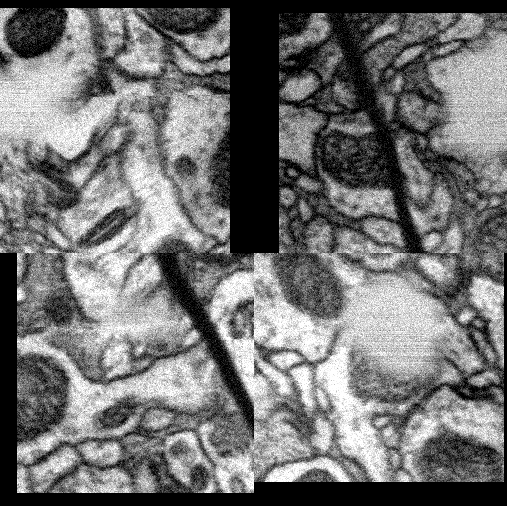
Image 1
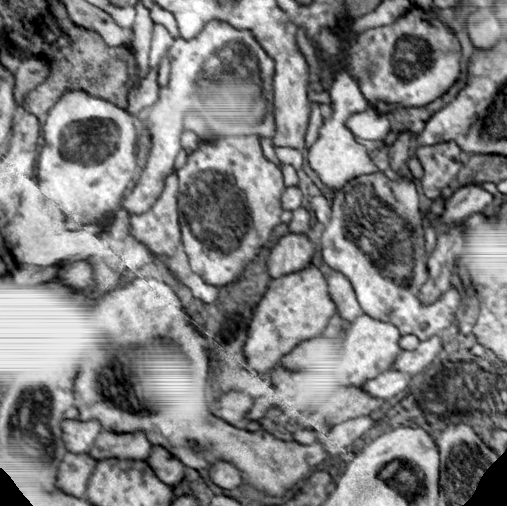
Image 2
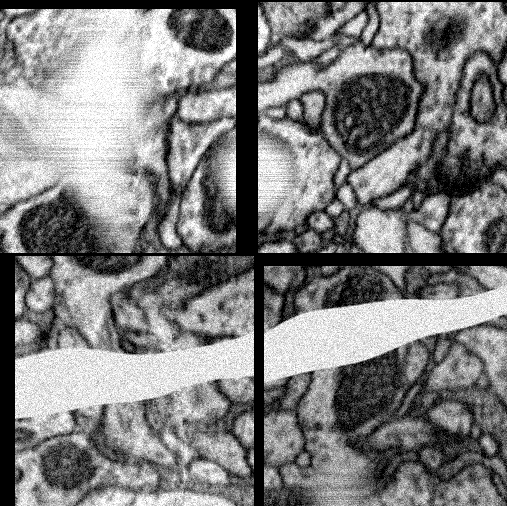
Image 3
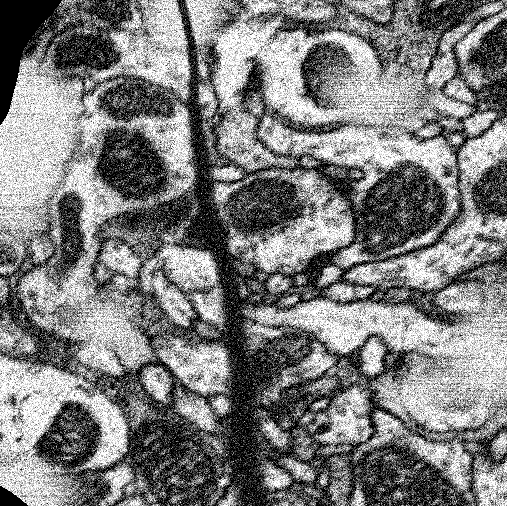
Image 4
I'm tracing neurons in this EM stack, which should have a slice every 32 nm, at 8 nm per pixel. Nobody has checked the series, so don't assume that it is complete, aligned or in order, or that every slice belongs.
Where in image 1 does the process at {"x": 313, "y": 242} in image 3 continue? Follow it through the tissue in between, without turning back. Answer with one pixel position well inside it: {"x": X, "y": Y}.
{"x": 307, "y": 211}

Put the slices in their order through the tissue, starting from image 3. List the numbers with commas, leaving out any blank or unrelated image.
3, 2, 1, 4

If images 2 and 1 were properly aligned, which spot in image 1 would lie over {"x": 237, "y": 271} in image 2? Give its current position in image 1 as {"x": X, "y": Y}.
{"x": 26, "y": 259}

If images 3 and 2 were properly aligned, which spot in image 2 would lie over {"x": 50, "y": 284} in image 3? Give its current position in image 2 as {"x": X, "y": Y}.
{"x": 166, "y": 451}

